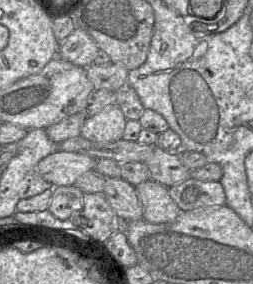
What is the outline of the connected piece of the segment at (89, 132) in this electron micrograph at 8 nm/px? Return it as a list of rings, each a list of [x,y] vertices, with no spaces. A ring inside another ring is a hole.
[[[117,104],[108,106],[96,115],[86,118],[80,135],[92,142],[115,142],[122,139],[126,121]]]

